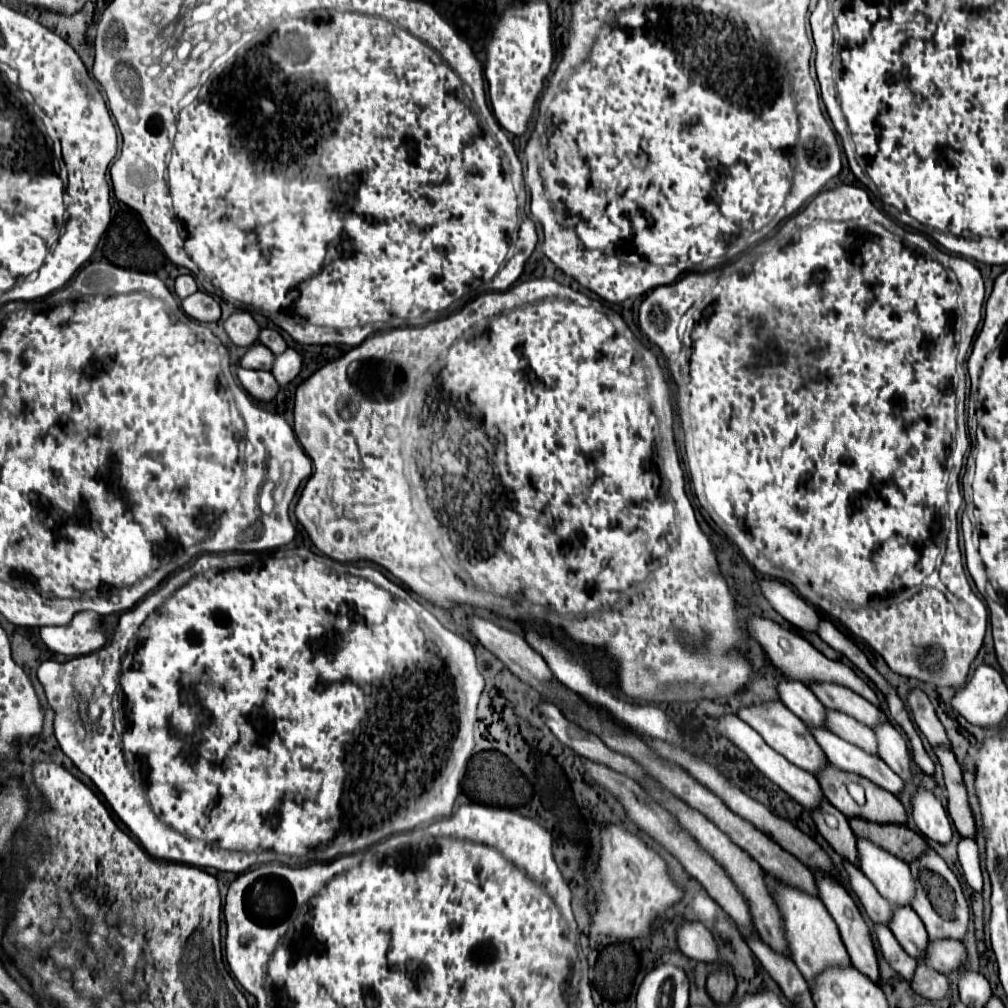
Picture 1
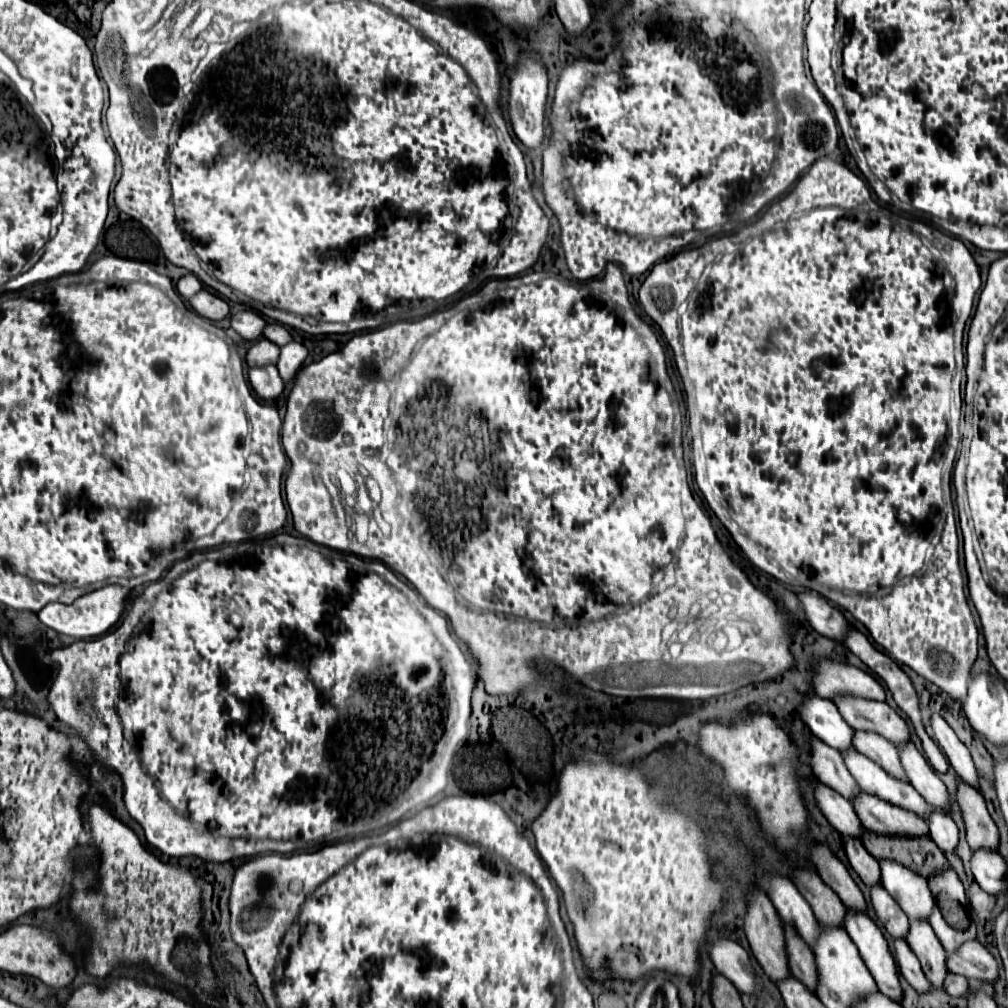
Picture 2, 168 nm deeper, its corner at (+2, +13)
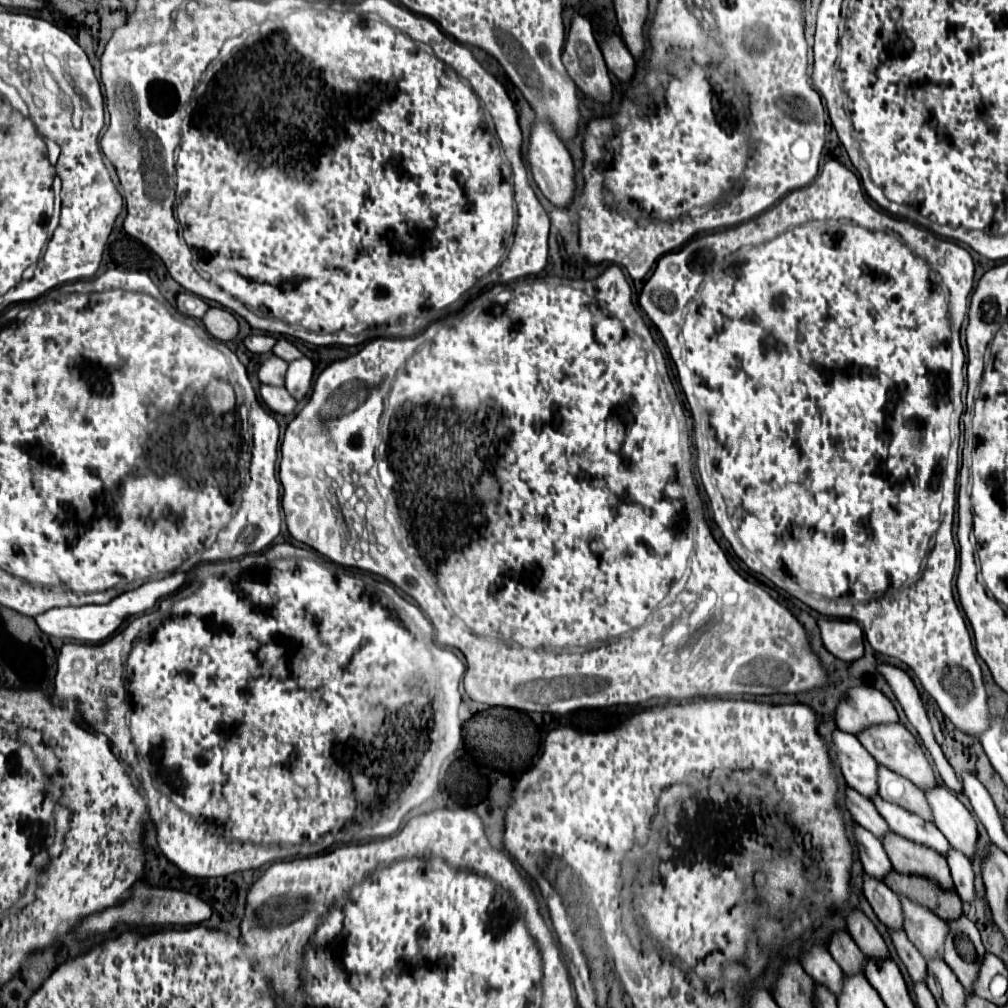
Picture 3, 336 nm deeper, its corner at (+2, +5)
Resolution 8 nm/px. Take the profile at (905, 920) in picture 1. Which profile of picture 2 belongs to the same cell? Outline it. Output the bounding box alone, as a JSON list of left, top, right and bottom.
[907,921,949,989]

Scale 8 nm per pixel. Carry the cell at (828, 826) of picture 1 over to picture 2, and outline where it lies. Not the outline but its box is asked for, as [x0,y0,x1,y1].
[843,837,881,887]

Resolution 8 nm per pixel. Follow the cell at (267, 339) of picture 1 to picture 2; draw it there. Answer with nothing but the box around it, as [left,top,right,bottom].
[263,323,293,347]

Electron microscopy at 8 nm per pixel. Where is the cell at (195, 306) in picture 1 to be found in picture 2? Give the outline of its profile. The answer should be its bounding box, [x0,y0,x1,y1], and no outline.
[191,289,229,321]

